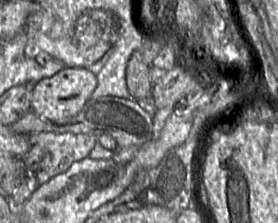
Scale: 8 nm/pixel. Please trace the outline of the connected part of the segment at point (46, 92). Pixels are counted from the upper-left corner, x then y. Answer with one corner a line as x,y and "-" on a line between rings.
65,67
32,85
31,111
48,120
65,120
77,115
91,98
97,76
86,67

